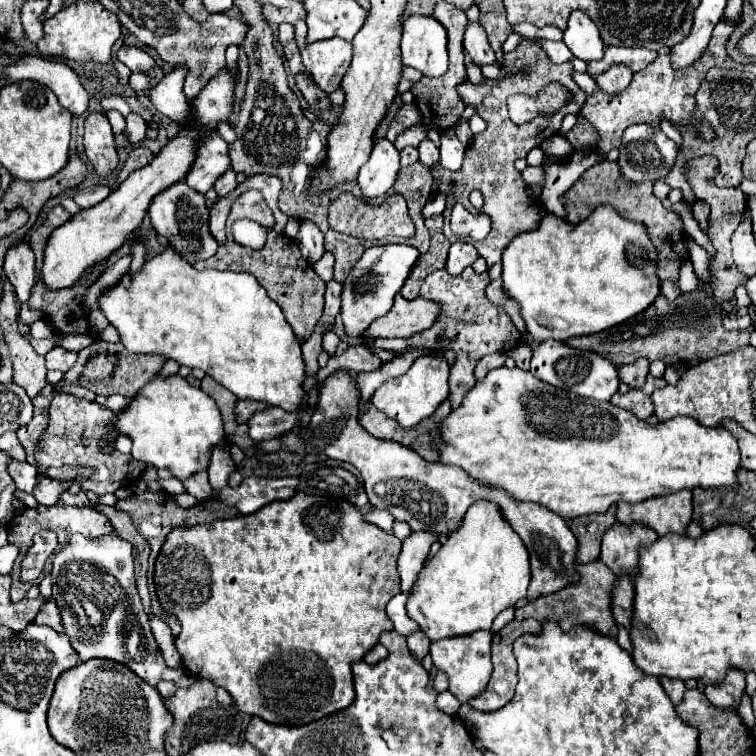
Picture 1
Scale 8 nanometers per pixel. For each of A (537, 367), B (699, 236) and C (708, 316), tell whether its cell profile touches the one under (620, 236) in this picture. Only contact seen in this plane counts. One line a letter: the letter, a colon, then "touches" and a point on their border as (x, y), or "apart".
A: touches (547, 340)
B: apart
C: touches (614, 325)

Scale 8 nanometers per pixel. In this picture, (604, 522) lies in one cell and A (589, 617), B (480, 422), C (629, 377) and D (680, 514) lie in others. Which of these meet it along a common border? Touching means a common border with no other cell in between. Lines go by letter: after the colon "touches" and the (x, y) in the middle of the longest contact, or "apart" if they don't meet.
A: touches (588, 561)
B: touches (592, 513)
C: apart
D: touches (615, 513)

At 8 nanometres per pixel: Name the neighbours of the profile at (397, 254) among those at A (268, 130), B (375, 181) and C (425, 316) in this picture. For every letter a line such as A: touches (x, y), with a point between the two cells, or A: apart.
A: touches (380, 245)
B: apart
C: touches (381, 316)

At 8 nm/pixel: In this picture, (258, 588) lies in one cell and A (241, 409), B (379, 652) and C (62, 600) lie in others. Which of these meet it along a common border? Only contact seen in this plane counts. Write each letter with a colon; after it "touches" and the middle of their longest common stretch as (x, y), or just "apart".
A: apart
B: touches (370, 650)
C: touches (187, 671)

